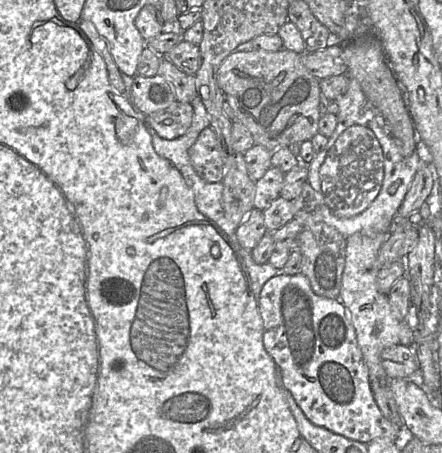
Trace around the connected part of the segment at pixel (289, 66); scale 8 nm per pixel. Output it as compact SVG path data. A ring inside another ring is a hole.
M284 47L275 52L262 49L233 52L220 64L217 84L221 91L228 94L235 118L248 128L255 145L262 145L273 152L280 147L311 140L319 132L319 79L306 68L299 53Z

